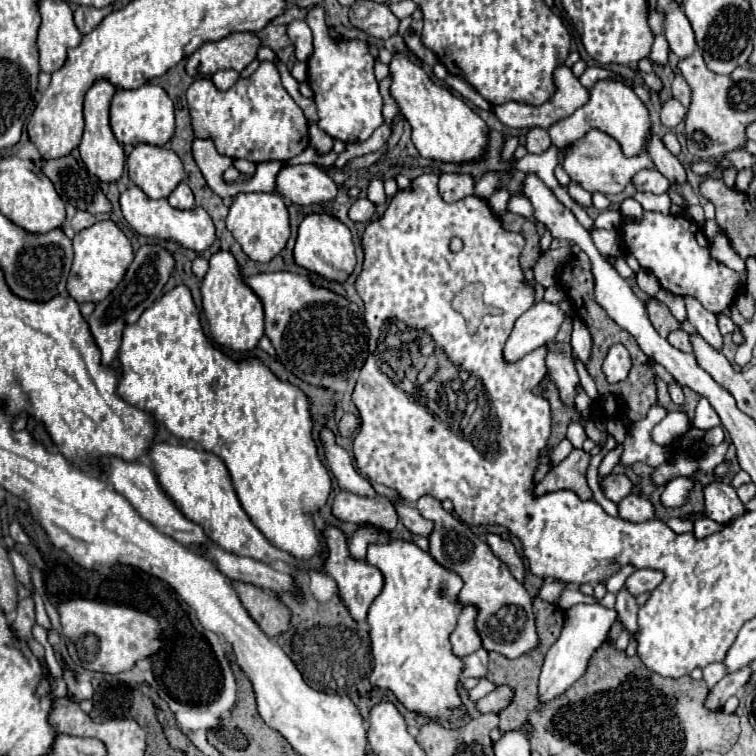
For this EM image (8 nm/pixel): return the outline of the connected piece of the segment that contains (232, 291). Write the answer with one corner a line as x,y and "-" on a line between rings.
219,250
209,260
209,272
201,282
203,296
203,312
209,322
211,336
217,344
233,350
233,352
249,352
253,350
263,336
263,304
253,294
251,288
241,280
239,266
231,252

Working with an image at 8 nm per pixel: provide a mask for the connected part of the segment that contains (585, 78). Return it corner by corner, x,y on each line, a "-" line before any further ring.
592,66
585,70
579,80
585,88
593,88
599,80
607,79
609,76
614,76
614,73
600,66

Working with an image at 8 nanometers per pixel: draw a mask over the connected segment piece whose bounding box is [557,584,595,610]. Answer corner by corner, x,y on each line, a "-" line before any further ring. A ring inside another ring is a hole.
571,584
571,586
567,586
567,588
561,590
559,600
557,600
557,606
559,606
561,610
569,610
569,608
573,608
575,604
581,604
581,602
595,602
595,600
593,600
593,596
583,596
583,594
579,592
579,588
577,588
575,584

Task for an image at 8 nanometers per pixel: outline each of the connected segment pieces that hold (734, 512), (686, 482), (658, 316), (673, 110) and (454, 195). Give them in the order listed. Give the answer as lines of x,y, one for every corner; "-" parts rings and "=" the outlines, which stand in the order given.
713,482
705,486
705,514
721,524
729,524
731,520
743,516
747,510
739,500
733,486
723,482
=
677,476
677,478
667,482
667,486
665,486
665,490
663,490
659,500
661,500
661,504
665,508
679,508
689,500
689,494
691,494
693,486
695,486
693,478
=
655,298
651,302
647,302
647,314
649,314
649,320
659,334
669,334
669,332
679,328
679,322
673,318
669,308
=
671,98
669,102
663,104
661,108
661,122
667,126
667,128
675,128
683,118
685,118
685,108
683,104
679,104
679,100
=
441,174
439,192
445,202
457,202
473,194
473,178
467,174

